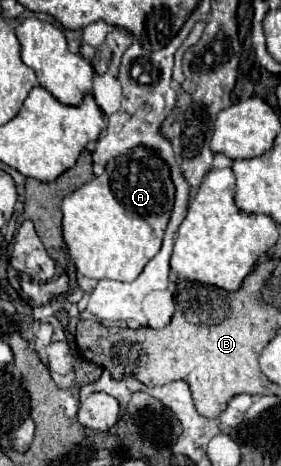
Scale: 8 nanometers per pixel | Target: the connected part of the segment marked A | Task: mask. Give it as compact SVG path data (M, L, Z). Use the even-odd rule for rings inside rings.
M145 148L113 158L101 176L83 184L61 204L63 240L81 276L95 280L135 280L159 252L173 210L173 182L167 164Z

